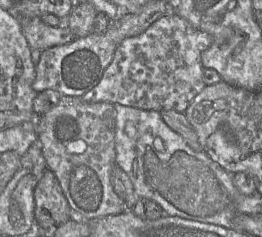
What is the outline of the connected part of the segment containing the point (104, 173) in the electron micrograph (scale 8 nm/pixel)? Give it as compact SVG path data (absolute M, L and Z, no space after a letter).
M62 96L48 112L36 116L37 139L42 144L47 168L55 173L73 214L85 220L128 210L111 182L116 165L115 119L114 104L87 103L71 96Z

